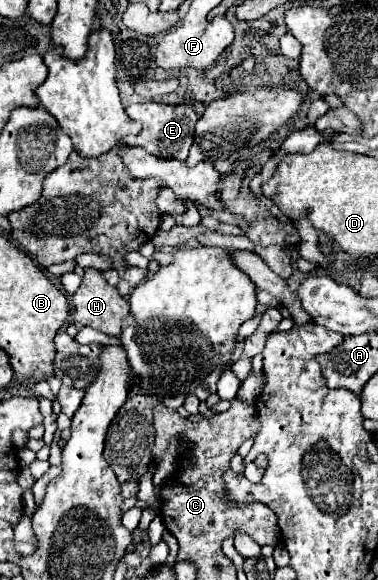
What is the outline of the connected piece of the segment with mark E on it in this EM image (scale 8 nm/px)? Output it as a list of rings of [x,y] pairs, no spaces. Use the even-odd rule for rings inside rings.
[[[145,101],[129,105],[127,115],[143,123],[143,131],[137,137],[129,137],[127,145],[143,147],[147,153],[163,159],[179,159],[179,161],[187,159],[189,147],[193,143],[193,127],[199,119],[199,115],[189,105],[161,105],[155,101]]]

